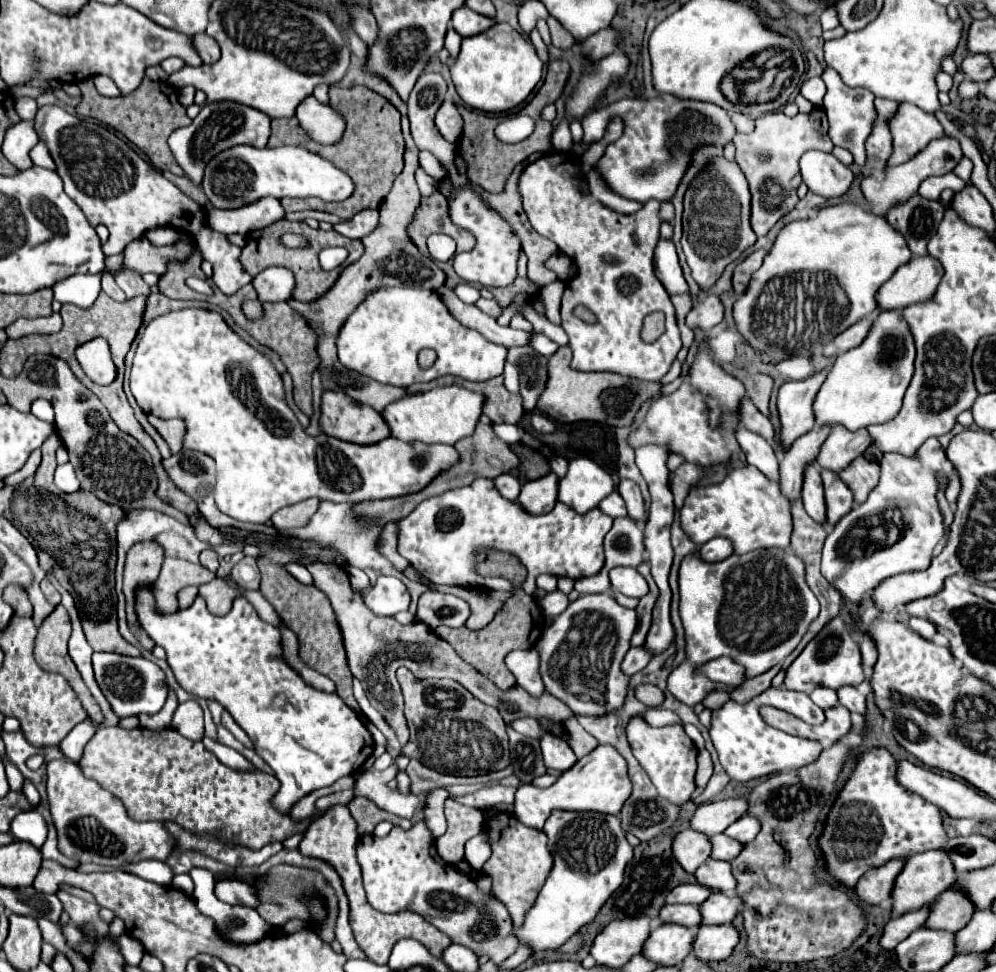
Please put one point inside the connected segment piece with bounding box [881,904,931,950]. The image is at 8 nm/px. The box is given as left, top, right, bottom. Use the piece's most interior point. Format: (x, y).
(898, 927)

